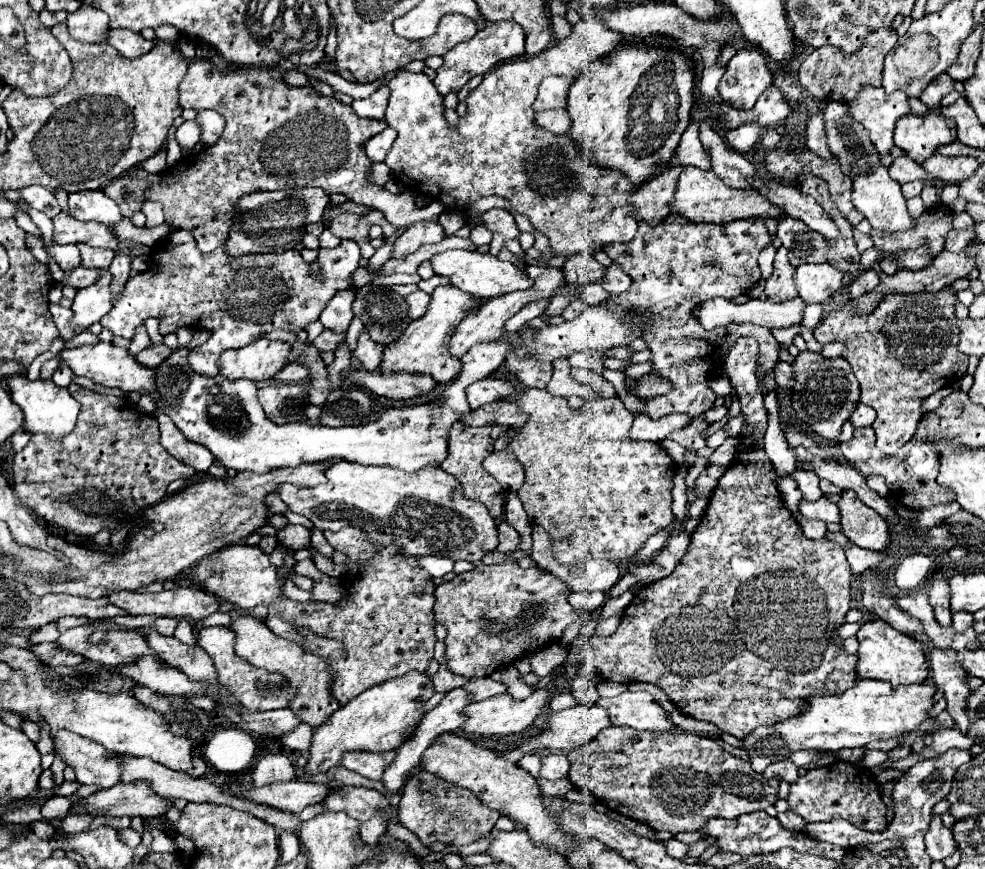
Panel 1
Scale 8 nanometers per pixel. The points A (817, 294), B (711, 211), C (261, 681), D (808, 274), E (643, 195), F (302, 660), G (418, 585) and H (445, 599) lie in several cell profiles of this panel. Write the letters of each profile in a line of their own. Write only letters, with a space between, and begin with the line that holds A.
A D
B
C
E
F
G
H

